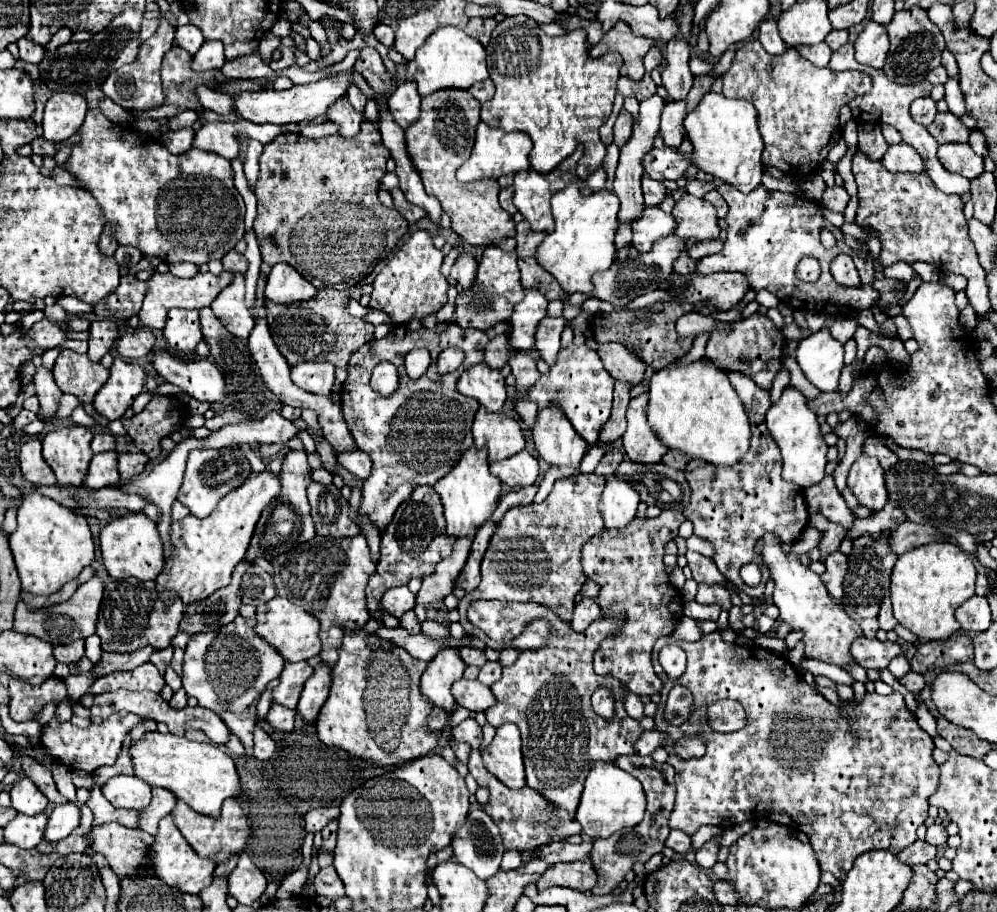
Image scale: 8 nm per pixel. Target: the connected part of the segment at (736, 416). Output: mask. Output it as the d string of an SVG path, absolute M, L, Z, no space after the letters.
M707 360L693 362L691 366L669 366L653 374L649 388L649 406L647 406L647 422L655 430L655 436L669 448L687 454L691 460L701 458L713 466L731 468L735 466L745 452L749 450L749 420L743 410L743 404L735 390L731 388L725 372Z

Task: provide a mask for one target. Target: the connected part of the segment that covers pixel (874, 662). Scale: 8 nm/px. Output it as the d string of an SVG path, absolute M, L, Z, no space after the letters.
M857 638L851 646L851 654L853 658L859 662L859 666L863 666L865 670L875 668L875 670L885 670L889 666L889 662L903 654L903 648L897 642L881 642L877 638Z

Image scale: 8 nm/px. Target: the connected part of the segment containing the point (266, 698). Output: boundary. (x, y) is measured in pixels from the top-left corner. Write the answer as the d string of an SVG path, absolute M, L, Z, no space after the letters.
M265 690L259 698L259 704L257 704L257 718L259 720L265 720L265 714L269 712L269 706L271 706L271 690Z

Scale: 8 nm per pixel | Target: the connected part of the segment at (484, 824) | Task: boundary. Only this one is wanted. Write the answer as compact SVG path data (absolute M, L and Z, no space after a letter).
M481 808L469 810L465 824L451 840L451 848L455 858L483 880L497 874L505 852L497 822Z

